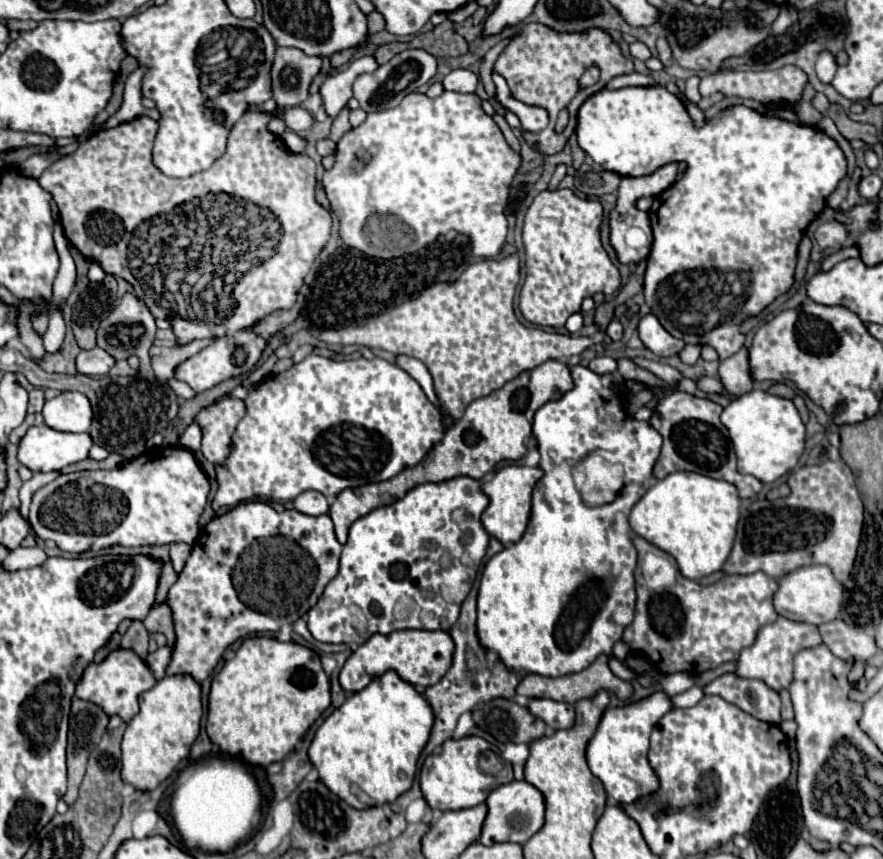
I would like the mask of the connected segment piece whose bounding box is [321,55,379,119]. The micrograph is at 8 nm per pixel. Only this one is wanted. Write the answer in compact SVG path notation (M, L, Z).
M363 55L355 61L351 61L345 69L335 71L327 77L327 81L321 87L321 97L323 97L325 111L331 119L335 119L341 113L341 109L347 105L347 101L351 99L353 81L367 71L375 71L377 67L379 67L379 63L373 55Z

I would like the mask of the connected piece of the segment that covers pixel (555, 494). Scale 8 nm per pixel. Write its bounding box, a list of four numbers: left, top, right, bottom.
[477,365,661,677]

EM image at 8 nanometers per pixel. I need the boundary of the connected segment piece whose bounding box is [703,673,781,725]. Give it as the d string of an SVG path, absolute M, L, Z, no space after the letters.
M727 673L715 679L713 683L705 685L703 693L719 695L725 701L741 707L745 713L753 715L759 721L767 721L773 725L781 723L779 693L769 689L765 683L757 679L743 679L735 673Z

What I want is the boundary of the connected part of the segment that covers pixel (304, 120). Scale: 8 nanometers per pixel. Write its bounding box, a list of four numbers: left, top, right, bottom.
[285,107,315,133]

